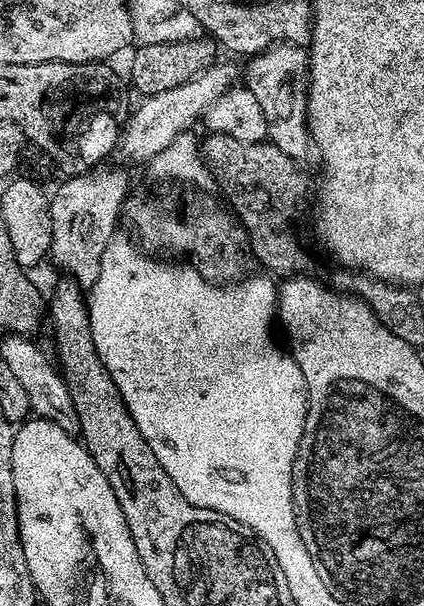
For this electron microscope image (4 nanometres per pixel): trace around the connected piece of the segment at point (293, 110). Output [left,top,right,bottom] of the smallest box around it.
[245,41,313,159]

